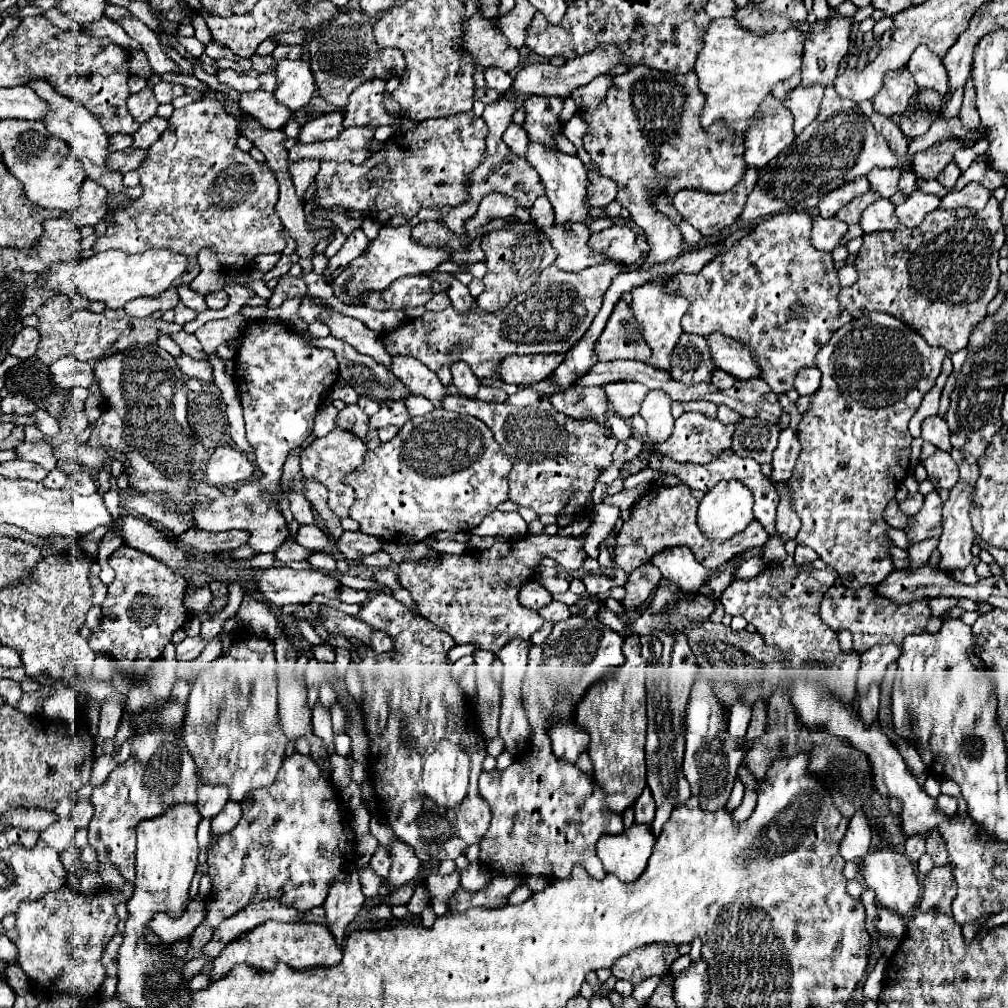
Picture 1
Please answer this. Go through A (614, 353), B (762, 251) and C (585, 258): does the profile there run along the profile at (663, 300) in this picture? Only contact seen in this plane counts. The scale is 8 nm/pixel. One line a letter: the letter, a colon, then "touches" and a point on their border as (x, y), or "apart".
A: touches (632, 319)
B: touches (680, 296)
C: apart

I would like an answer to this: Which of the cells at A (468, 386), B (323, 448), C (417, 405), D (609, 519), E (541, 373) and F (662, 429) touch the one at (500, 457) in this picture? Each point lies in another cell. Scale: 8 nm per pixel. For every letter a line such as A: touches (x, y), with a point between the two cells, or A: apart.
A: apart
B: touches (350, 485)
C: touches (424, 414)
D: apart
E: apart
F: apart

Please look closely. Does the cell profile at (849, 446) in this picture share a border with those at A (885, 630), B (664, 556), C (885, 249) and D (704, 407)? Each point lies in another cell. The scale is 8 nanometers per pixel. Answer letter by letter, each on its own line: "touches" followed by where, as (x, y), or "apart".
A: touches (858, 588)
B: apart
C: touches (907, 325)
D: apart

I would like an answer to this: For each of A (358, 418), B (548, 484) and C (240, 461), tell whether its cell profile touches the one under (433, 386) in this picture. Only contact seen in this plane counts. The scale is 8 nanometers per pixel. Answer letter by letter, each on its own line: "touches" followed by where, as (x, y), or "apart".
A: apart
B: touches (442, 399)
C: apart

